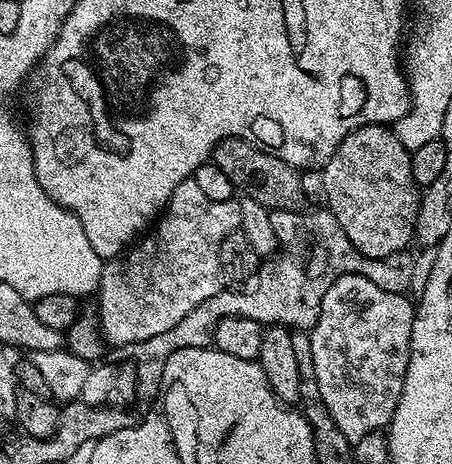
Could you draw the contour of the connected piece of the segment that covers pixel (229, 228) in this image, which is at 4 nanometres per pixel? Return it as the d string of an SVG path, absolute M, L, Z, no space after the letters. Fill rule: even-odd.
M194 178L181 182L155 225L156 233L153 236L145 235L123 254L109 259L101 267L98 289L98 297L100 296L98 328L103 339L109 345L137 346L146 338L154 338L154 334L164 334L166 330L170 330L170 326L176 326L178 322L182 322L182 318L186 318L186 314L190 314L194 306L206 302L206 298L214 298L219 294L222 290L220 268L222 269L221 256L224 241L228 239L231 232L237 231L240 227L240 204L235 199L214 202L206 198L206 194L198 187L198 182Z

